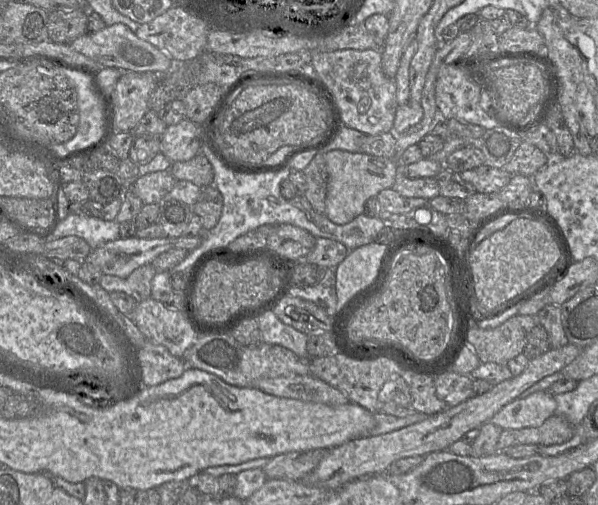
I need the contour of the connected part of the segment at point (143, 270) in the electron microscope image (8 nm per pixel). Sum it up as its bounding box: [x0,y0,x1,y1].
[99,264,156,303]

